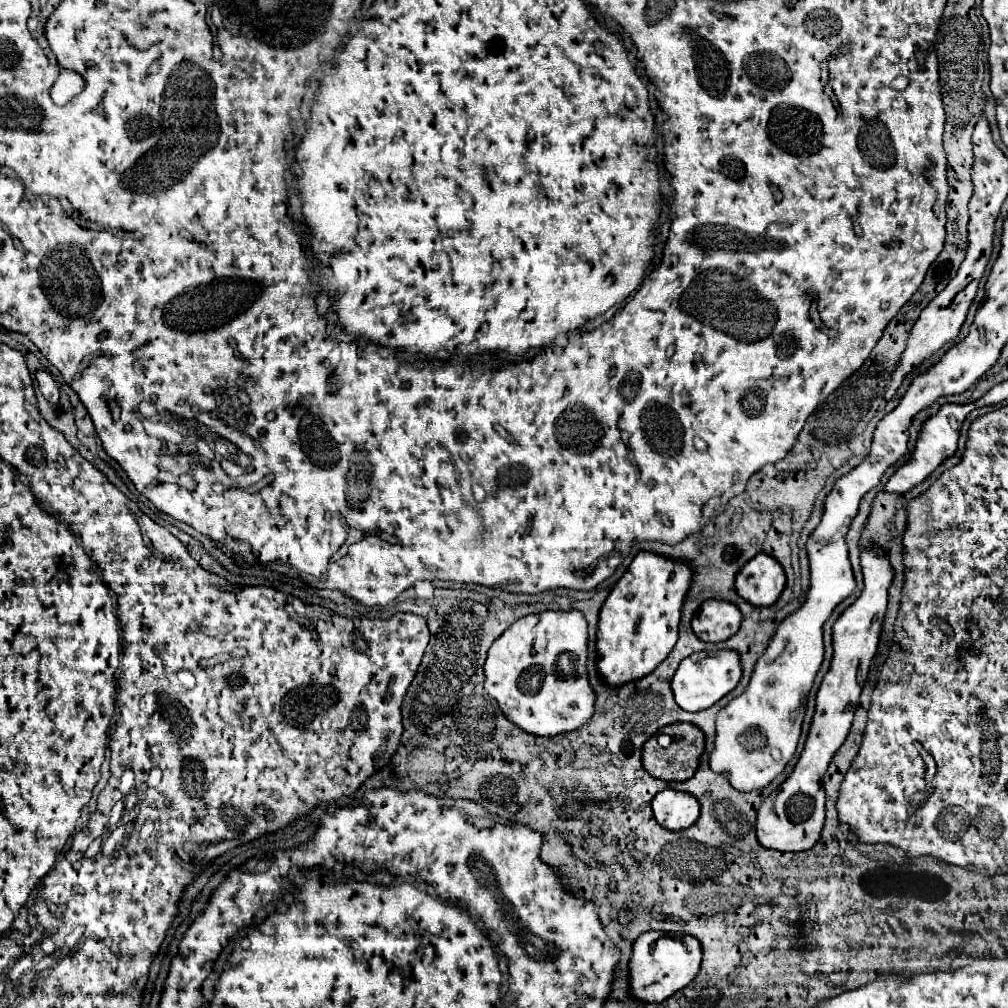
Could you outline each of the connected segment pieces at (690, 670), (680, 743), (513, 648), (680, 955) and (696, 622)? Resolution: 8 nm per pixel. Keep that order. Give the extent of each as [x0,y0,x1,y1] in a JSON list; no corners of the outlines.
[[672,650,742,712],[642,724,704,782],[484,612,594,736],[628,932,702,1002],[692,600,742,642]]

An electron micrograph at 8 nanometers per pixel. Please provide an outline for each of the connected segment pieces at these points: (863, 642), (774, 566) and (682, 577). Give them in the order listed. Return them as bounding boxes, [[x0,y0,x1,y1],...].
[[756,548,892,852],[736,552,786,606],[596,552,692,686]]

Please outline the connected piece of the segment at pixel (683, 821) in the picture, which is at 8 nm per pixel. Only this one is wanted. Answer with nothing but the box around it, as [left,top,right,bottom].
[650,788,700,830]

